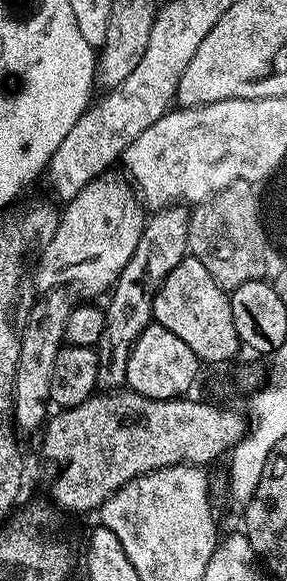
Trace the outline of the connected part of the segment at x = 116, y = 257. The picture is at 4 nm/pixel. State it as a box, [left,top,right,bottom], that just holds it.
[36,177,146,292]

